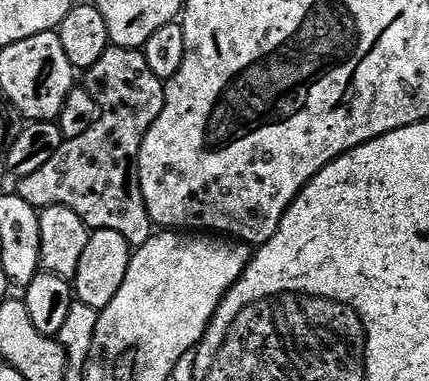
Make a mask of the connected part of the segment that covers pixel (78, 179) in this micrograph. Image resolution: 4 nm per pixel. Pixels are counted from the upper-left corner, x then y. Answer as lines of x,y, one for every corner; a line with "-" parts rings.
111,46
105,56
101,56
101,60
93,64
93,68
85,71
81,84
87,89
89,96
97,100
100,108
98,120
93,128
89,128
89,132
85,132
85,136
64,140
57,152
37,172
18,179
17,192
21,200
29,200
29,204
36,208
73,208
73,212
77,212
77,216
81,216
81,220
85,220
92,231
112,229
113,232
119,232
132,248
141,247
150,240
153,223
141,196
137,159
143,137
149,132
157,116
161,116
161,108
165,104
164,79
153,76
142,49
126,50
124,46

